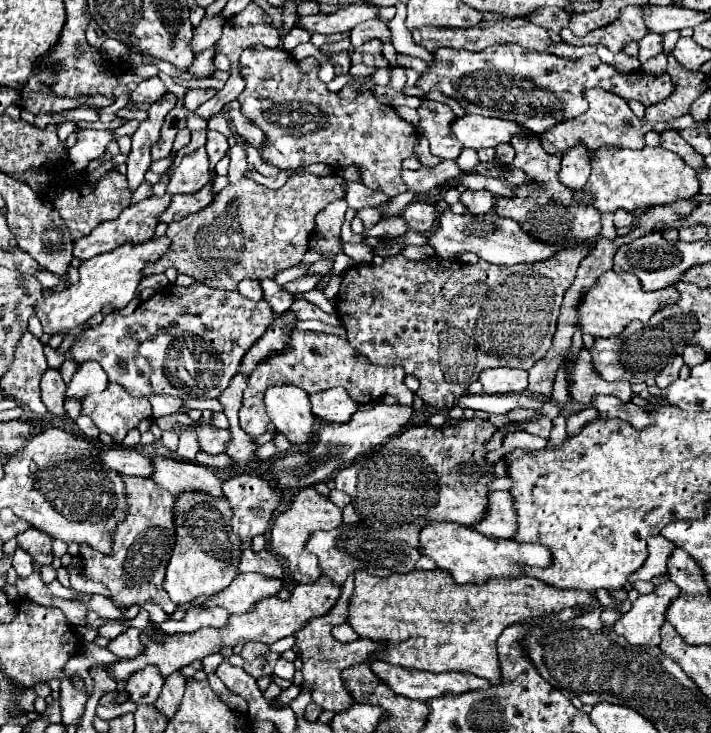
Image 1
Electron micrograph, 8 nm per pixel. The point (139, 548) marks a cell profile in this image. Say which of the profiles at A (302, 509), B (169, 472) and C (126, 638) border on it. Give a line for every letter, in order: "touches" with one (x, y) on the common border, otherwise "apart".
A: apart
B: touches (161, 487)
C: apart

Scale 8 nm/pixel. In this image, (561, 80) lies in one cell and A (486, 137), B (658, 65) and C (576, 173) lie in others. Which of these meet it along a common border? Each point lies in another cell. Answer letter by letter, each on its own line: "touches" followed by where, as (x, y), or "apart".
A: touches (503, 119)
B: touches (652, 74)
C: apart

